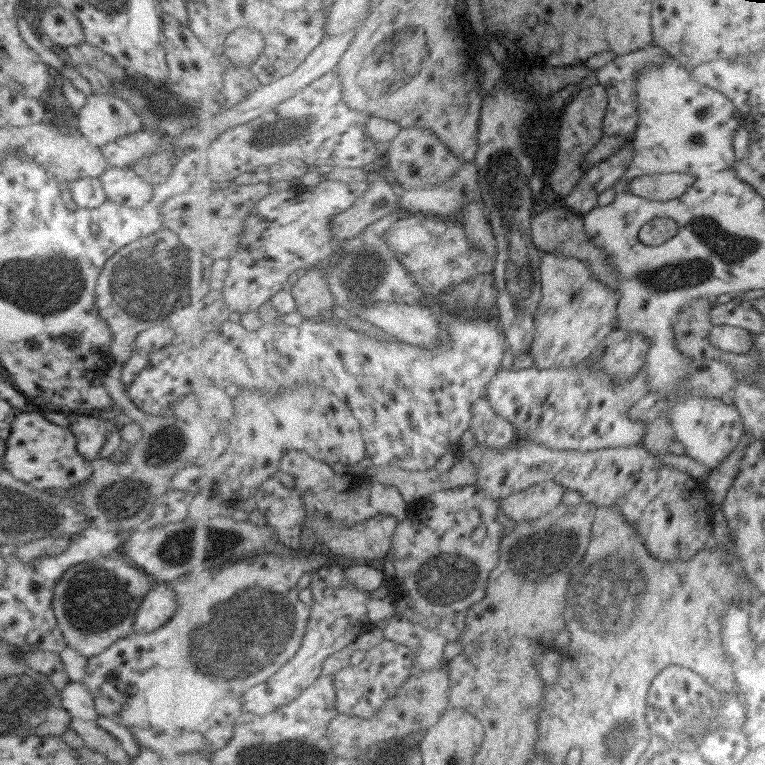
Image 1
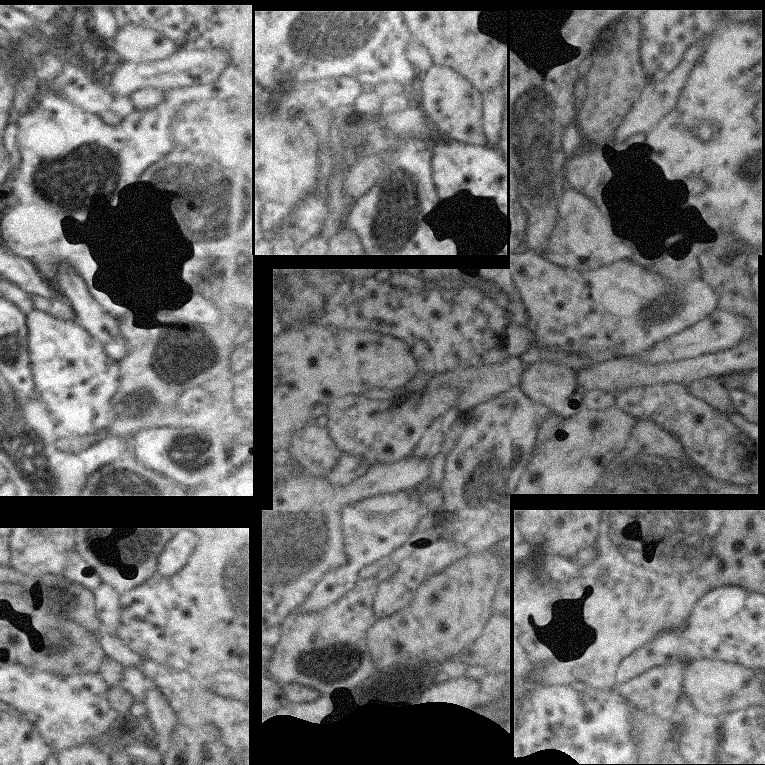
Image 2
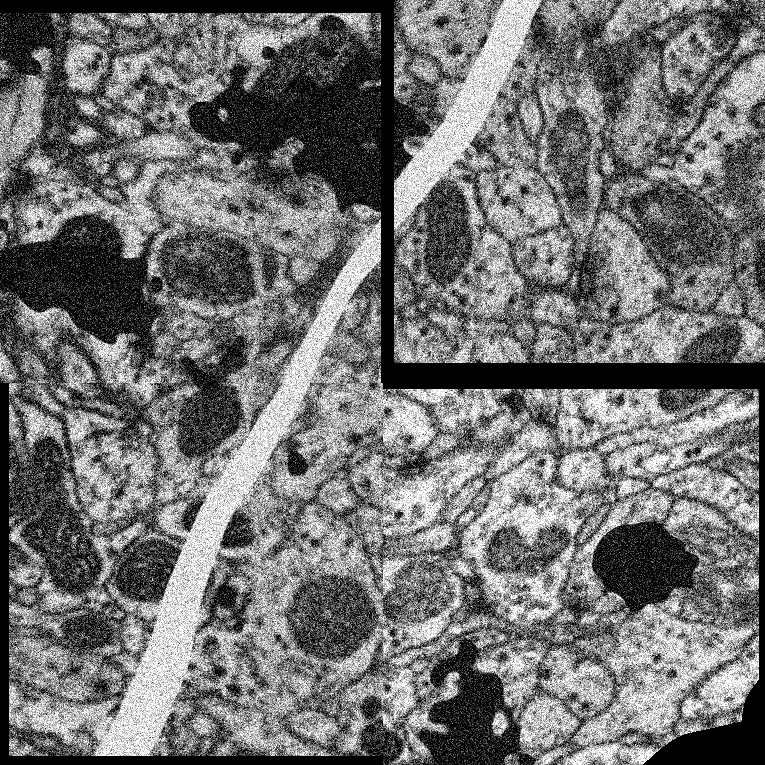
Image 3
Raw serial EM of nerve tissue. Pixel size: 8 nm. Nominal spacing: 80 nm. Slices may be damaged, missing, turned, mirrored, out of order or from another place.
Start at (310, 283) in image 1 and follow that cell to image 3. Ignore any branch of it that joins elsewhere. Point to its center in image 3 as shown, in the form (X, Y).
(399, 291)

